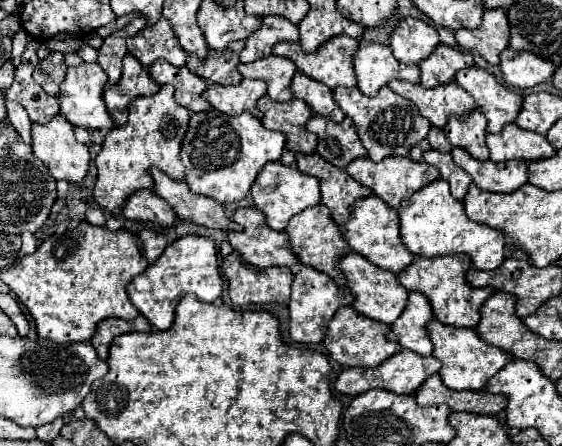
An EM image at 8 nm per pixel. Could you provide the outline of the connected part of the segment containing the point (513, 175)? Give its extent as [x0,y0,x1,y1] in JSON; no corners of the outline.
[452,149,528,193]

